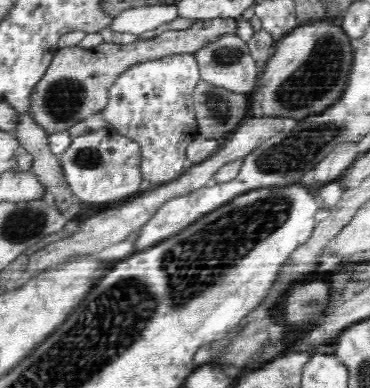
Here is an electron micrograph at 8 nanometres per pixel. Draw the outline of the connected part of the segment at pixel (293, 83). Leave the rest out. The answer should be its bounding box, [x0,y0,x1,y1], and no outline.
[257,18,353,122]

